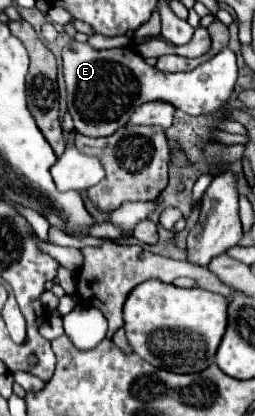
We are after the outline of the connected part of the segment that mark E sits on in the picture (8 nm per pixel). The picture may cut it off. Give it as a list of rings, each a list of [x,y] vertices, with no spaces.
[[[71,40],[63,48],[63,72],[67,84],[67,110],[75,122],[75,132],[91,138],[111,136],[117,128],[125,126],[131,112],[145,102],[167,102],[187,114],[213,114],[221,110],[235,86],[237,64],[235,54],[223,48],[211,60],[191,72],[165,74],[149,66],[131,48],[93,50],[89,44]]]

